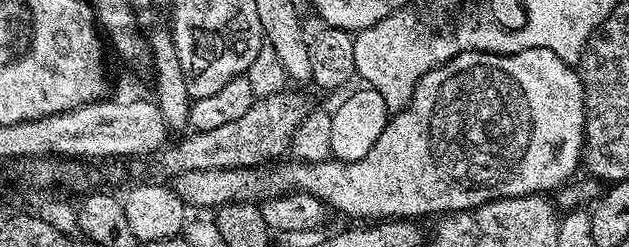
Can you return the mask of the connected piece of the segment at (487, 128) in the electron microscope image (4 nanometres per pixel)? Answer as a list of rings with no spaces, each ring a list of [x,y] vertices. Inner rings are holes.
[[[527,49],[526,51],[516,51],[513,55],[496,55],[486,51],[461,51],[454,59],[448,59],[446,63],[440,63],[438,67],[431,69],[417,82],[417,88],[409,104],[390,118],[383,133],[379,133],[379,141],[375,141],[375,145],[371,145],[371,153],[367,153],[367,157],[363,157],[359,161],[343,163],[340,159],[330,157],[324,163],[299,163],[296,161],[285,163],[286,161],[281,161],[276,165],[262,167],[187,171],[182,175],[172,176],[171,188],[190,208],[210,207],[210,209],[216,209],[228,203],[251,203],[262,197],[295,190],[311,193],[332,210],[334,207],[335,210],[350,215],[353,221],[392,221],[394,219],[417,221],[420,220],[420,215],[441,217],[454,211],[471,211],[475,207],[482,207],[484,203],[489,203],[493,199],[510,199],[520,195],[549,193],[549,190],[552,192],[554,189],[560,188],[566,181],[572,180],[569,178],[572,177],[577,163],[579,167],[582,162],[584,149],[585,94],[580,74],[570,64],[555,57],[555,53],[551,53],[551,49]]]

